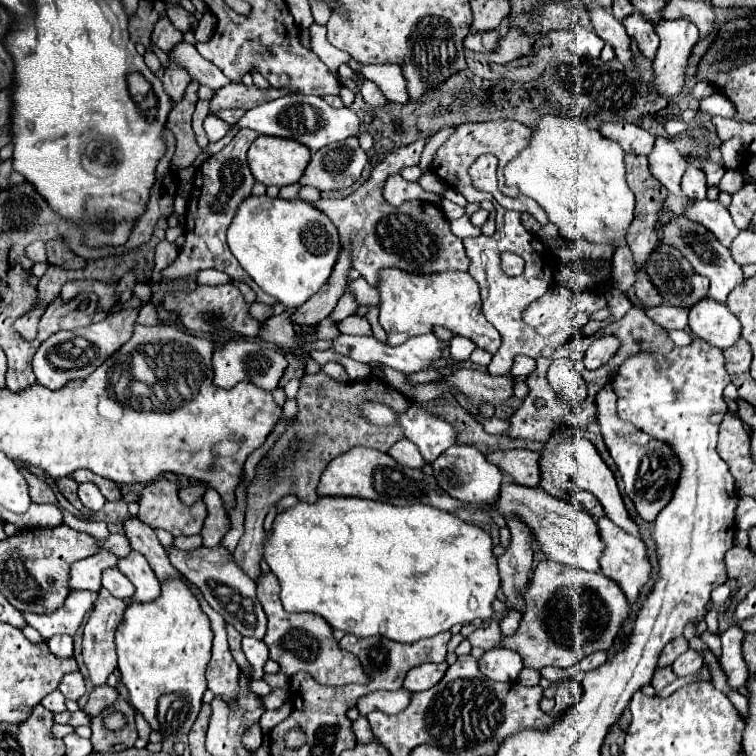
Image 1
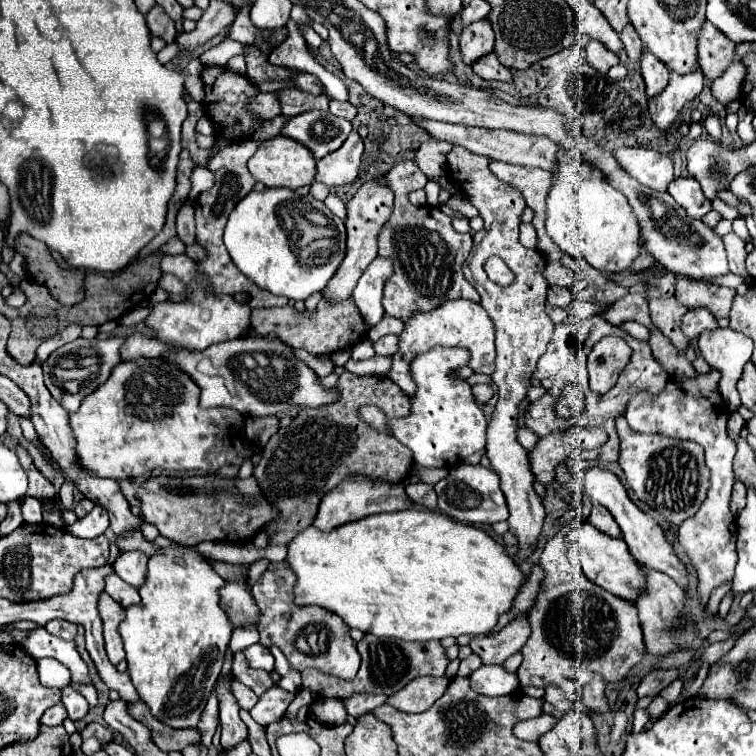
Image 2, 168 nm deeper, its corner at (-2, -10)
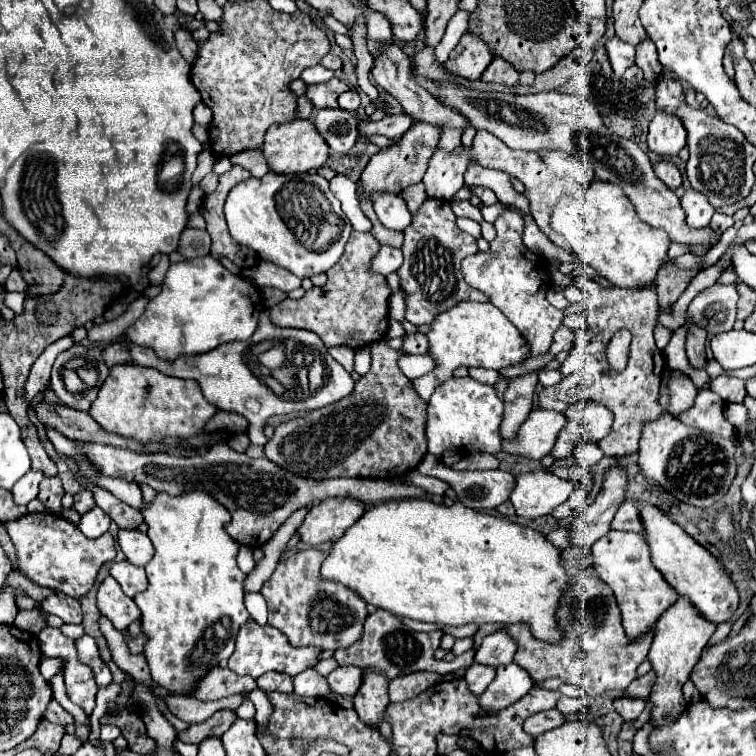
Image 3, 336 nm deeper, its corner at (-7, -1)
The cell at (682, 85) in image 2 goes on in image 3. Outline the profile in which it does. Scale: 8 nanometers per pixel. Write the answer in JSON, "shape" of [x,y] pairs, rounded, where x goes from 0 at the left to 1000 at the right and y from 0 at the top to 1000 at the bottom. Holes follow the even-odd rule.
{"shape":[[[872,146],[858,164],[858,175],[856,175],[858,198],[877,209],[893,209],[906,193],[906,185],[909,185],[909,175],[903,172],[901,159],[882,153],[880,148]]]}

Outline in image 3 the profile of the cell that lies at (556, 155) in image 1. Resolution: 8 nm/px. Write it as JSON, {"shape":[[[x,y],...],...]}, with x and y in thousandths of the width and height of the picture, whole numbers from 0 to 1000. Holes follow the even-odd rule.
{"shape":[[[787,238],[782,243],[774,262],[750,262],[750,259],[742,262],[731,278],[729,302],[750,317],[753,328],[766,341],[766,349],[782,352],[790,360],[790,365],[806,370],[808,376],[813,376],[819,381],[864,378],[866,365],[869,365],[872,354],[877,352],[877,347],[882,341],[882,331],[888,325],[888,317],[882,315],[882,310],[877,310],[877,304],[866,304],[843,288],[837,270],[829,265],[829,259],[824,257],[824,251],[819,251],[816,243],[795,241],[795,238]]]}

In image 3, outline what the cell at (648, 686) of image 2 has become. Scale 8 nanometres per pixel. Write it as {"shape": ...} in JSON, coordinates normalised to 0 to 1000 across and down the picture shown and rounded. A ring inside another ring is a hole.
{"shape":[[[864,889],[853,892],[853,894],[845,894],[840,902],[835,902],[835,907],[829,907],[824,913],[821,921],[827,921],[827,923],[856,923],[861,918],[864,902],[866,902],[866,892]]]}

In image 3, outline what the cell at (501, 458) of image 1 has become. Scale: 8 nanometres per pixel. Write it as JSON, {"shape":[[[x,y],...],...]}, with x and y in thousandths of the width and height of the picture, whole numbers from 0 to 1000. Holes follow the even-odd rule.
{"shape":[[[763,532],[747,542],[750,563],[739,571],[737,585],[729,595],[731,606],[750,606],[758,601],[763,587],[774,579],[795,582],[806,574],[811,561],[811,548],[806,540],[790,532]]]}

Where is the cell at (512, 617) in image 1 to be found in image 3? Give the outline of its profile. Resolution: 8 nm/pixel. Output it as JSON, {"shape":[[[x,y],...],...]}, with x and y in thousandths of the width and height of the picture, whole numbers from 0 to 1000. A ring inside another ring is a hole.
{"shape":[[[681,876],[660,881],[655,899],[644,907],[639,918],[634,918],[634,934],[639,939],[665,939],[684,929],[694,915],[700,915],[705,899],[687,884]]]}

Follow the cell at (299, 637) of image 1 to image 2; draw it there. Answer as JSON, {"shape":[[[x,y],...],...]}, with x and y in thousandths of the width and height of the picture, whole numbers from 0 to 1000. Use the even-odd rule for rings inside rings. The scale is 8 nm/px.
{"shape":[[[362,753],[347,758],[333,774],[333,787],[344,803],[344,851],[352,856],[365,853],[392,888],[415,882],[431,893],[466,901],[476,882],[476,866],[471,861],[471,851],[460,840],[460,827],[447,813],[426,803],[392,803],[386,787],[389,769],[392,763],[384,753]]]}

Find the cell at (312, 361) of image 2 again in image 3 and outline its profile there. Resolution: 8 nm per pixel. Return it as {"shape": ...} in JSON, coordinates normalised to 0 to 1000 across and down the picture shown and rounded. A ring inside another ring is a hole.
{"shape":[[[446,458],[446,460],[435,460],[435,468],[454,484],[459,487],[462,492],[467,492],[467,474],[470,474],[470,463],[467,460],[459,460],[459,458]]]}

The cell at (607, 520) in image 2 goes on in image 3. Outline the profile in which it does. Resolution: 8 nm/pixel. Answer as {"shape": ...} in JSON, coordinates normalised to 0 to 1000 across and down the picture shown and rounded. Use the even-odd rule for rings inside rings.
{"shape":[[[824,664],[808,690],[811,701],[832,701],[832,704],[848,704],[851,706],[851,693],[845,685],[845,672],[835,664]]]}

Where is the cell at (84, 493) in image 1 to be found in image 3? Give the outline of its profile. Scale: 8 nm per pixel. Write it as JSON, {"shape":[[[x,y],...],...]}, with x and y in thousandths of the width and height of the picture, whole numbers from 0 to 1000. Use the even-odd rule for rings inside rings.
{"shape":[[[126,669],[126,672],[120,672],[118,677],[112,677],[107,683],[104,701],[115,712],[131,712],[131,709],[136,709],[144,701],[144,693],[147,693],[147,685],[131,669]]]}

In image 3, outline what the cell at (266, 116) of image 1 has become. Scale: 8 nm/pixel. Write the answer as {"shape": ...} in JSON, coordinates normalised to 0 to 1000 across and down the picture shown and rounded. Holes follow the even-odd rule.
{"shape":[[[427,143],[414,153],[417,169],[446,204],[459,204],[472,188],[470,156],[451,143]]]}

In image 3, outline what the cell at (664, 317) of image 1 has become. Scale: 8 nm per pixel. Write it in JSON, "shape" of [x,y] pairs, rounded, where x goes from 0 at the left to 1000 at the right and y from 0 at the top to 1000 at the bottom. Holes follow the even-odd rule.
{"shape":[[[943,376],[930,384],[909,410],[911,426],[933,434],[938,444],[964,439],[972,429],[972,405],[978,397],[978,386],[972,376]],[[954,415],[954,426],[951,426]]]}

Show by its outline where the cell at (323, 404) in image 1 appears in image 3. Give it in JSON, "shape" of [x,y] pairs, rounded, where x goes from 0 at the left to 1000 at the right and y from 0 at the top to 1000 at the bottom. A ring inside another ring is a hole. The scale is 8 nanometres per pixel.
{"shape":[[[512,452],[491,455],[491,489],[478,497],[470,508],[464,524],[435,534],[430,540],[406,545],[403,550],[374,558],[364,566],[361,579],[351,587],[351,603],[374,616],[377,622],[409,632],[496,632],[496,635],[522,635],[538,624],[544,624],[565,598],[562,579],[562,558],[565,558],[565,532],[549,521],[544,503],[530,492],[525,476],[536,468],[536,463],[520,463]]]}

